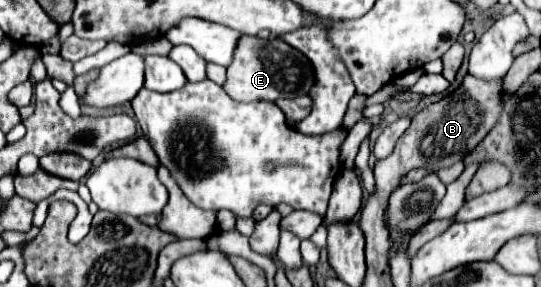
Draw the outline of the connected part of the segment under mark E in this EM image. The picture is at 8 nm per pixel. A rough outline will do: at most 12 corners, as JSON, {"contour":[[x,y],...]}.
{"contour":[[242,37],[226,93],[236,101],[308,95],[312,63],[282,39]]}

